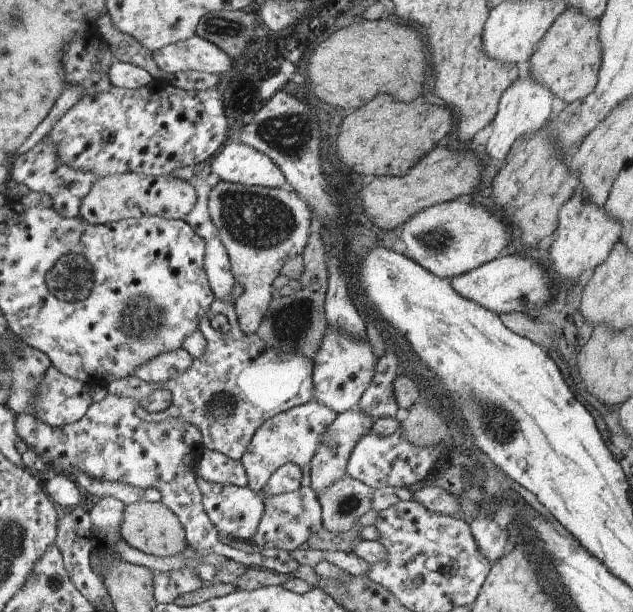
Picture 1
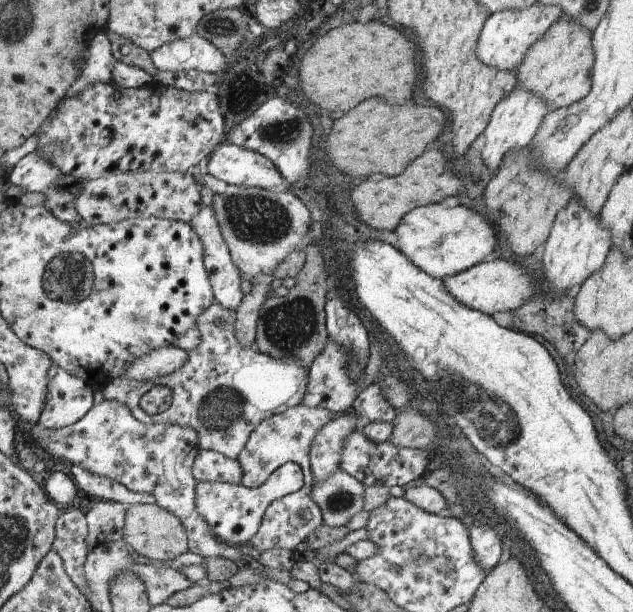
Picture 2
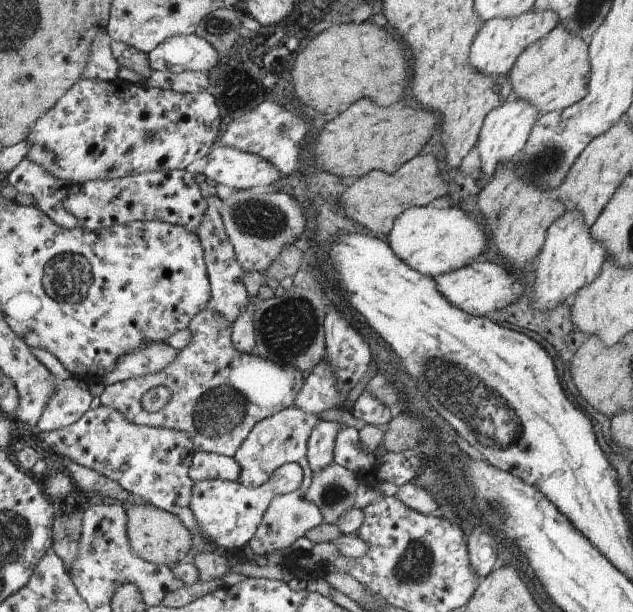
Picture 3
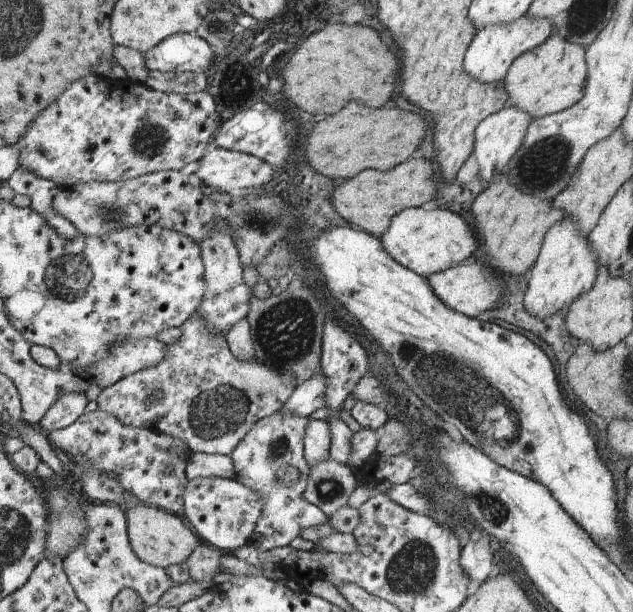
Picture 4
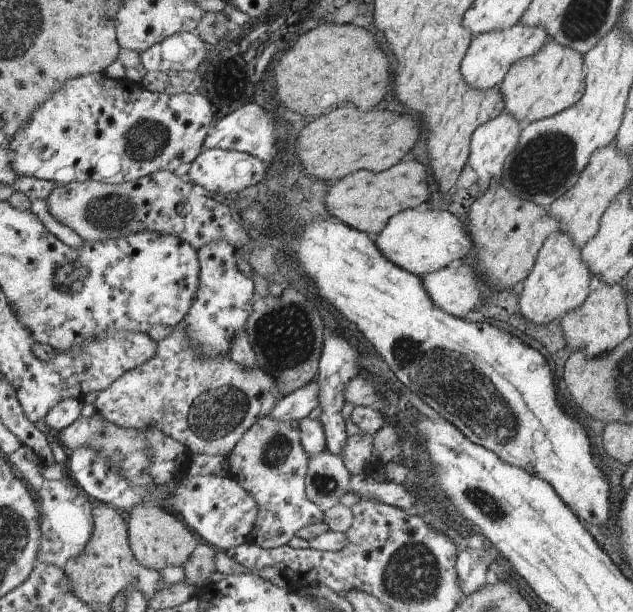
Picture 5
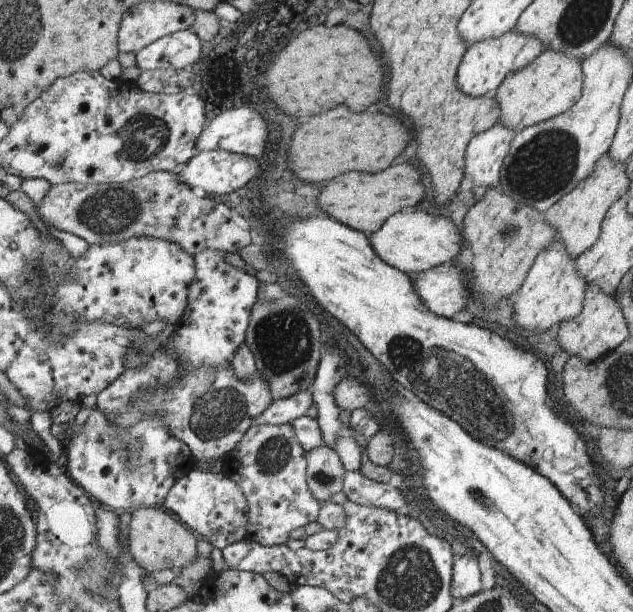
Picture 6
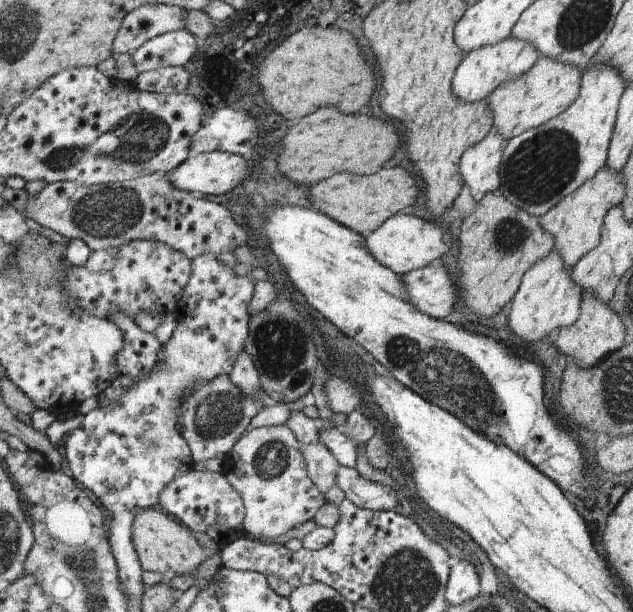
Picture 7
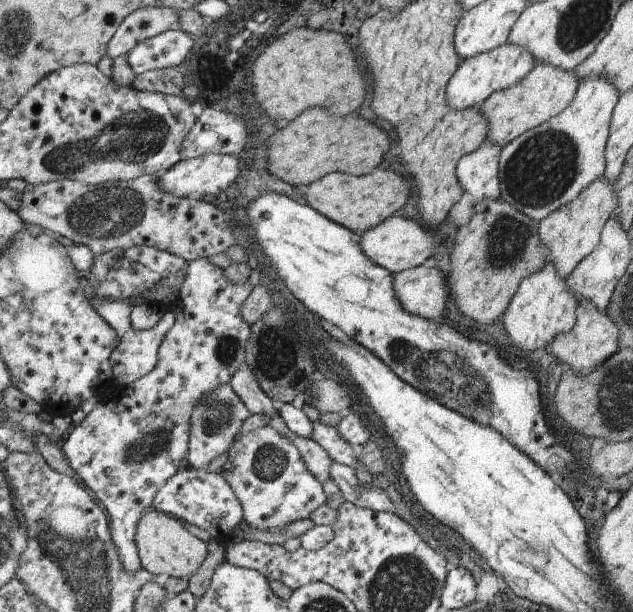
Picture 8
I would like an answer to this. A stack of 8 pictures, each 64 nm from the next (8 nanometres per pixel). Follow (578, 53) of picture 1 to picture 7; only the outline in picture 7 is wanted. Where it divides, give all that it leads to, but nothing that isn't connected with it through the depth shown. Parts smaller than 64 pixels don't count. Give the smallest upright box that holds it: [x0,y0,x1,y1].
[487,55,583,141]

